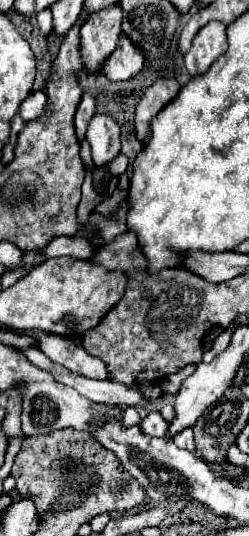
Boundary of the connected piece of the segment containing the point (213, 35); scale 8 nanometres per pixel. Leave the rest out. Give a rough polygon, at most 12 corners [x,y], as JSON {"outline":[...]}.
{"outline":[[208,22],[184,56],[190,76],[204,74],[228,50],[226,26]]}

